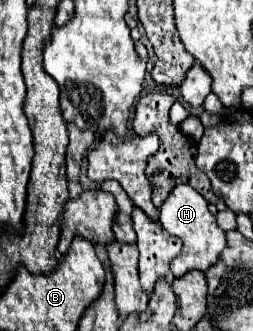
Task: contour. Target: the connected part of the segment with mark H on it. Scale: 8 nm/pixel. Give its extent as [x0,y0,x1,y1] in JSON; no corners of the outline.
[160,184,226,278]

